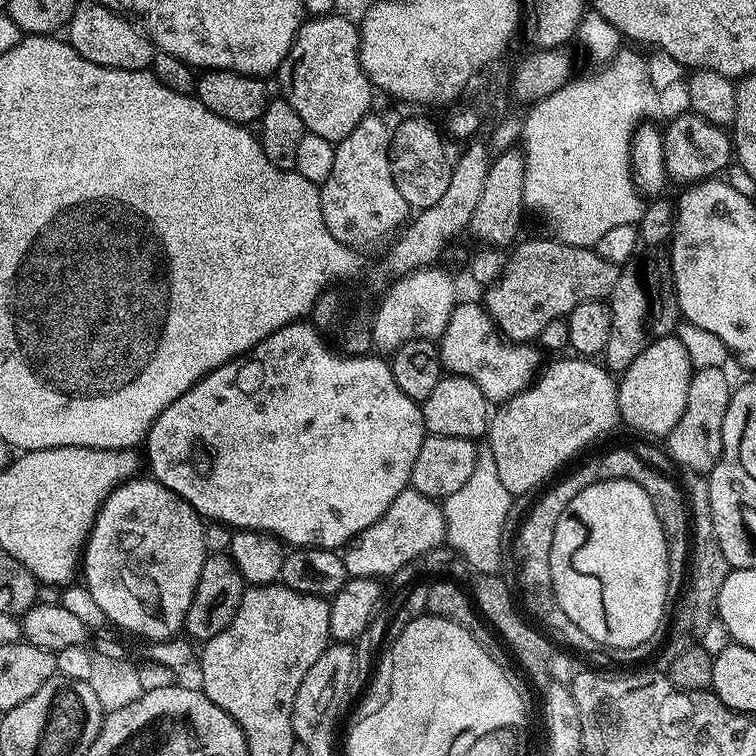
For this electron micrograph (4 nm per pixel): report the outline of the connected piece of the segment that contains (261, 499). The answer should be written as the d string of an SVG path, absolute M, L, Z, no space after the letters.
M293 322L286 328L280 328L267 336L263 344L257 344L255 349L247 353L246 358L237 358L226 362L222 368L216 368L213 372L203 376L200 382L192 387L191 392L182 394L176 399L173 407L162 410L162 414L152 424L152 431L146 437L146 445L148 444L148 468L151 479L159 480L162 486L166 486L174 494L178 494L184 498L187 504L191 504L192 508L200 513L205 521L215 522L220 525L225 525L232 530L255 530L260 534L267 534L279 538L285 545L288 546L347 546L352 541L353 536L362 534L362 530L366 530L366 526L374 526L374 522L378 518L382 518L382 514L386 510L390 510L390 506L394 502L394 498L398 498L400 489L409 487L410 473L414 470L414 458L416 450L422 446L426 429L424 426L423 415L418 414L417 401L409 400L406 394L402 394L398 390L398 386L392 383L391 367L386 366L380 360L368 360L372 358L345 358L339 351L328 352L325 337L322 335L319 328L315 326L307 326L300 322Z

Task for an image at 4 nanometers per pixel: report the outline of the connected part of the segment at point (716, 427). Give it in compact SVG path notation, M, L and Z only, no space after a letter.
M724 368L710 370L695 369L690 378L690 390L686 394L686 410L682 410L682 418L678 418L678 426L666 437L668 452L676 464L681 464L688 472L707 474L720 461L722 454L722 422L726 422L726 410L730 406L730 398L734 384L728 381Z

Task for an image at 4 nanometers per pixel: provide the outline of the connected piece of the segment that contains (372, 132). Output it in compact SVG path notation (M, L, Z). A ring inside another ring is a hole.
M376 115L364 116L346 138L338 141L330 178L319 185L326 230L347 248L357 250L387 245L410 220L410 207L399 193L393 176L393 129Z

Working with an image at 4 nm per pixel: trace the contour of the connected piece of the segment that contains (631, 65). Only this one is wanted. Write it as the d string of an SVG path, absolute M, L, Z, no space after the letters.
M627 46L618 51L615 58L601 70L594 78L573 79L563 84L557 92L539 97L524 117L525 205L529 209L537 208L545 212L556 227L555 235L564 243L579 248L592 248L600 241L602 234L614 230L614 226L639 225L646 207L645 201L640 201L641 193L632 175L632 135L645 118L651 117L648 115L656 108L658 90L654 82L650 82L647 59L631 52Z

